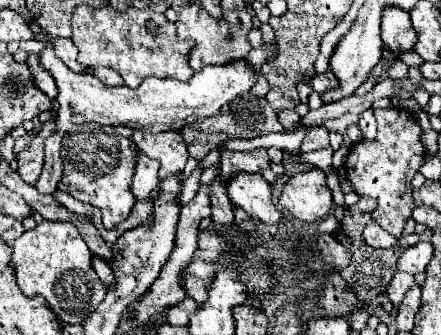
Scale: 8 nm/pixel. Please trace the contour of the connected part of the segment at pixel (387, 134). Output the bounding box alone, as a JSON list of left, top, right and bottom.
[345,108,425,238]

